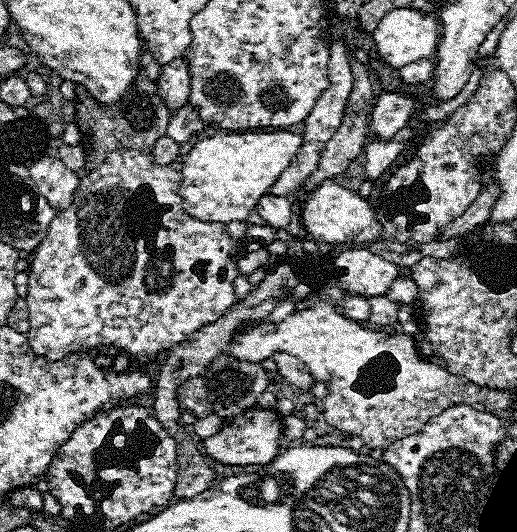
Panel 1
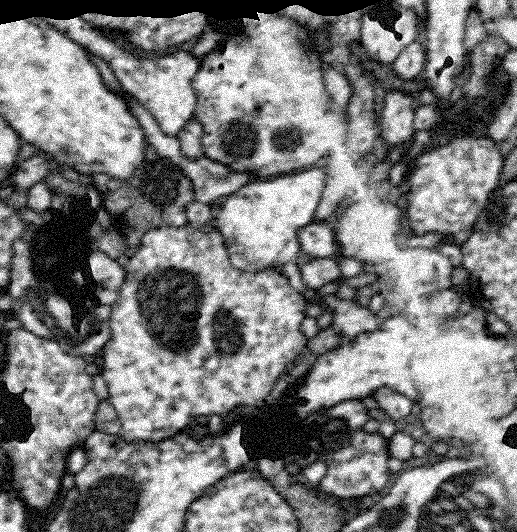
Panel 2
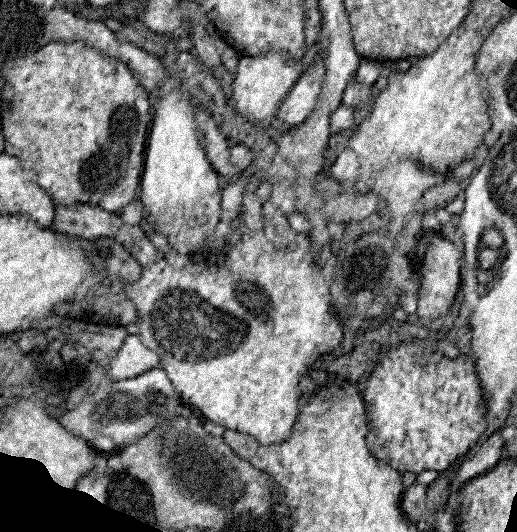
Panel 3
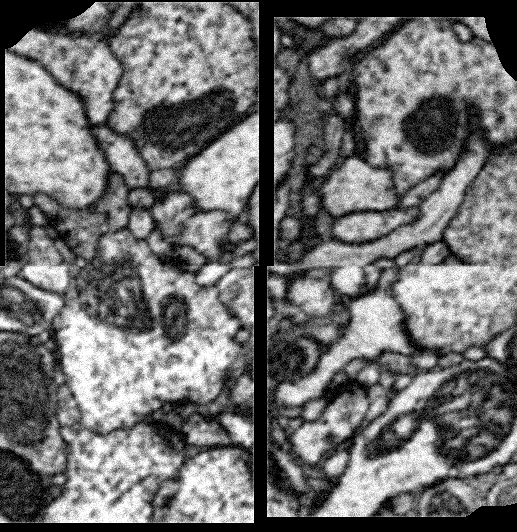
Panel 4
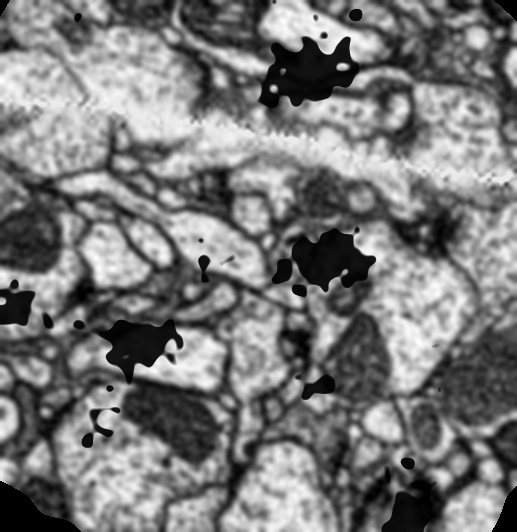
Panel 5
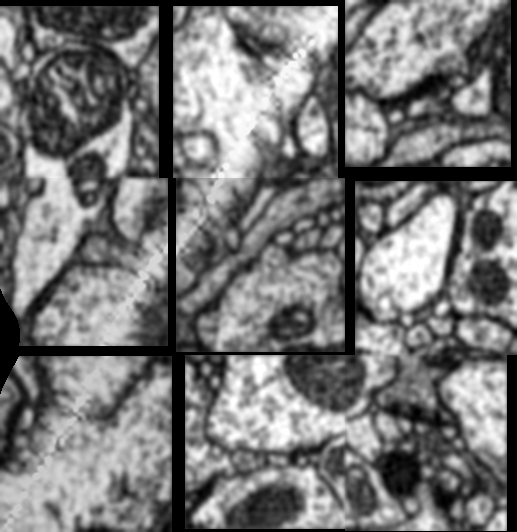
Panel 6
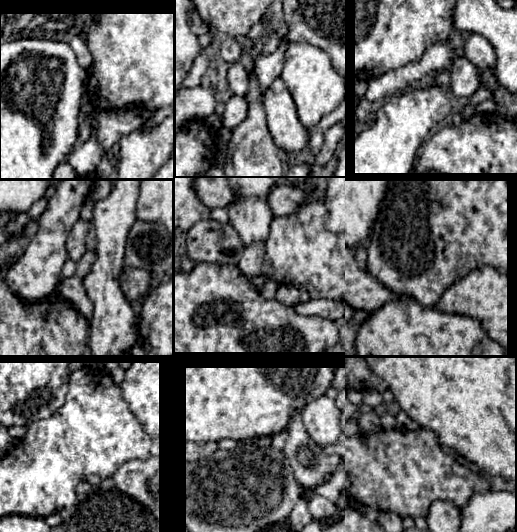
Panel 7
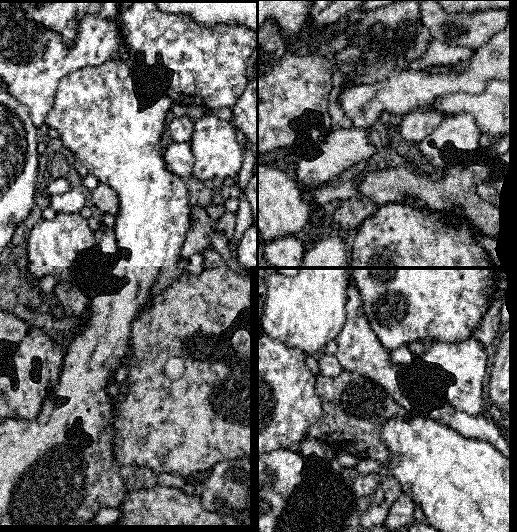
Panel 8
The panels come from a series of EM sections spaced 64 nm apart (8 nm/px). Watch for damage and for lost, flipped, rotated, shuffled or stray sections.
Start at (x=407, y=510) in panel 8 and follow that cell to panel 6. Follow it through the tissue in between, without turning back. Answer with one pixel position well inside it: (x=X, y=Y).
(x=478, y=507)

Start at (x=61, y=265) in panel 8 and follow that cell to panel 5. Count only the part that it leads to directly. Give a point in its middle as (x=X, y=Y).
(x=357, y=116)

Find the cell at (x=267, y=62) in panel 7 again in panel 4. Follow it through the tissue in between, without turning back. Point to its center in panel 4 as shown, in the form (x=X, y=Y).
(x=423, y=190)

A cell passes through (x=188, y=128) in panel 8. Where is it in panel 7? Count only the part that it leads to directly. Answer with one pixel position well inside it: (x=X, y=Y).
(x=237, y=79)

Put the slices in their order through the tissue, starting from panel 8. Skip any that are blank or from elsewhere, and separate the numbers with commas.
8, 2, 1, 6, 3, 4, 5, 7

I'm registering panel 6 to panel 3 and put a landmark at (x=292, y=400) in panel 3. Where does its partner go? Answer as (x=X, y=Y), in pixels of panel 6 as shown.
(x=219, y=401)

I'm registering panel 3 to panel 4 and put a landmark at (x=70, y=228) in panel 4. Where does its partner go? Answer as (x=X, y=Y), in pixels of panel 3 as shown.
(x=104, y=311)

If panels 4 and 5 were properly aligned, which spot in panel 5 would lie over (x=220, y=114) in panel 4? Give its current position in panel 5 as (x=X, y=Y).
(x=149, y=399)

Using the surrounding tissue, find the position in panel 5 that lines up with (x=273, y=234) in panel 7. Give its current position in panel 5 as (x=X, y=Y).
(x=259, y=300)

